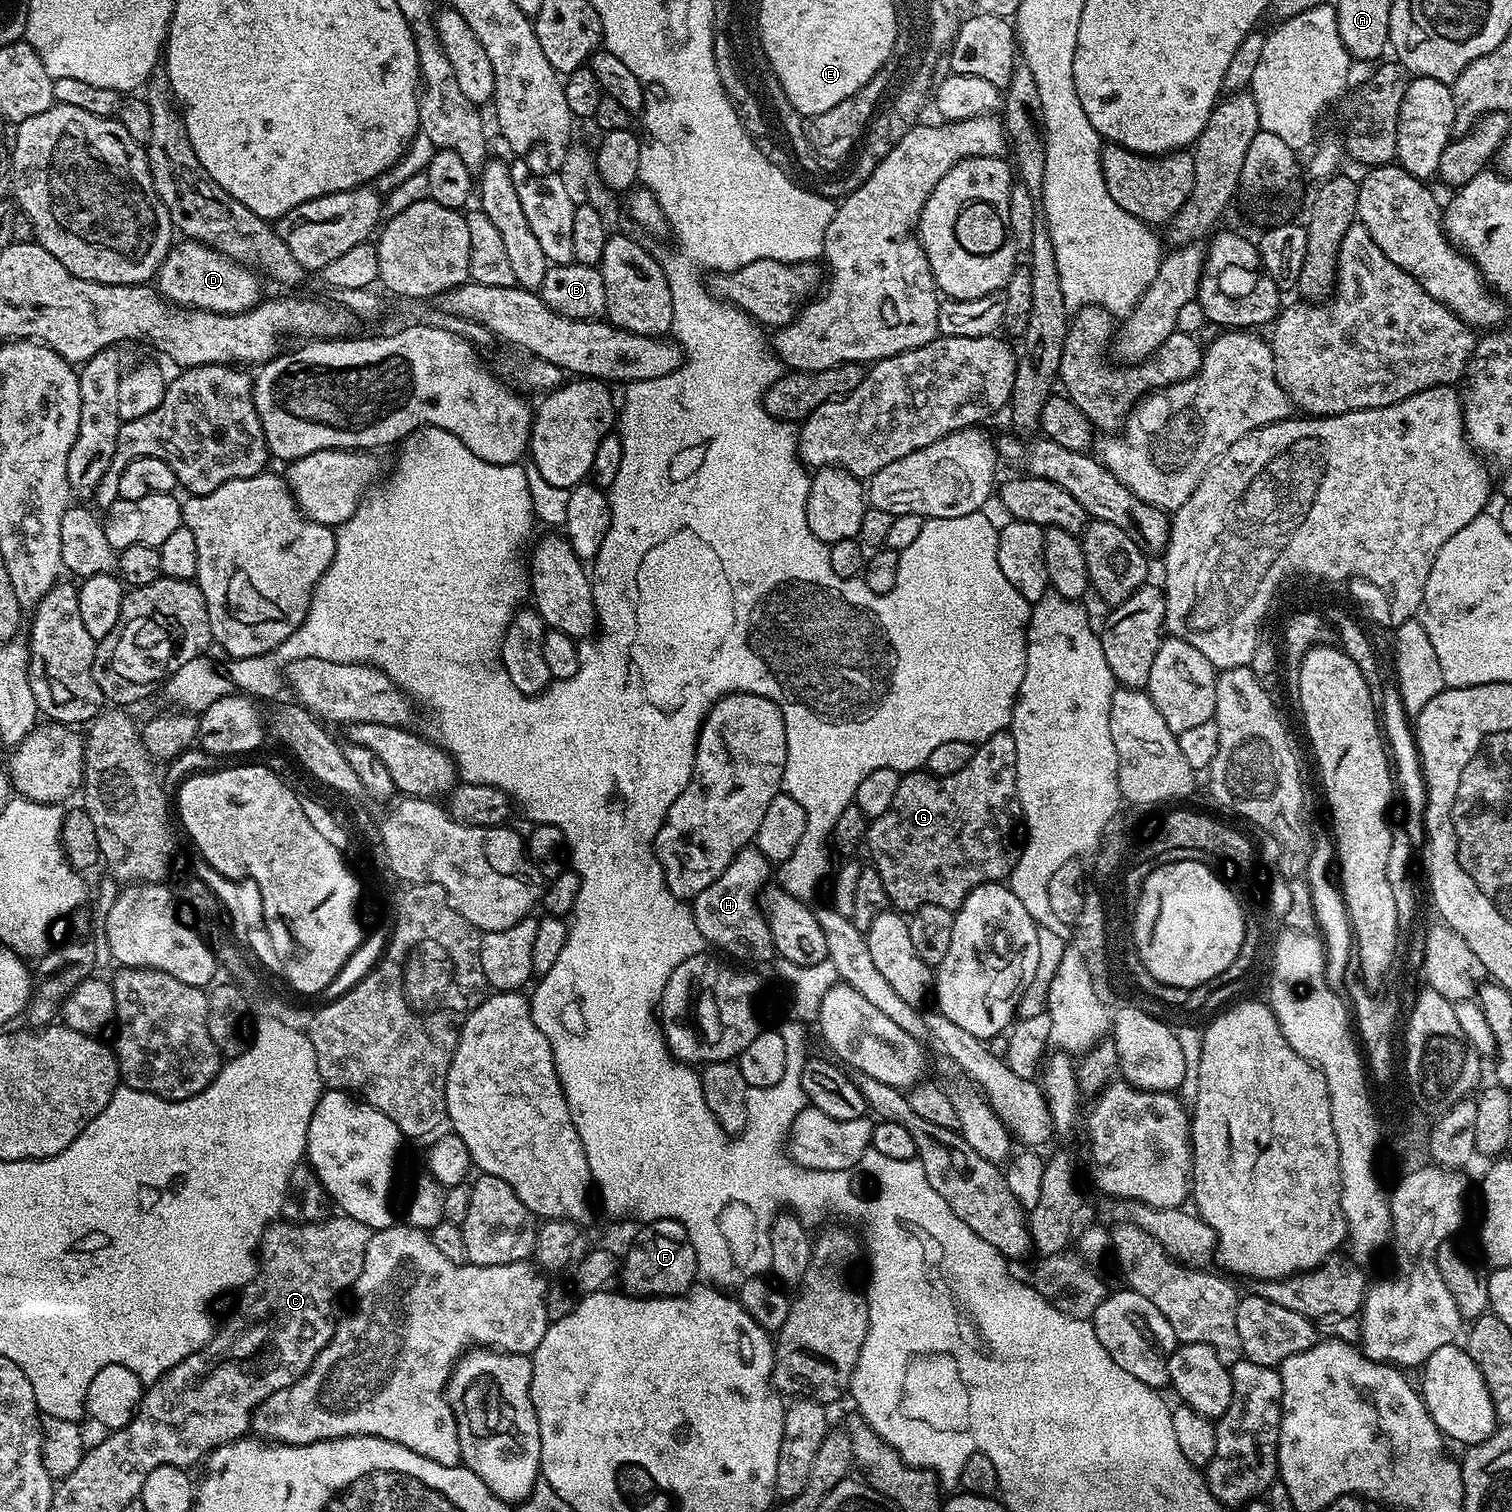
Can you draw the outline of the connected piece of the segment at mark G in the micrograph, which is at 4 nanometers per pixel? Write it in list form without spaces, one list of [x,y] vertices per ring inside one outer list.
[[[1005,730],[994,734],[989,740],[984,741],[972,753],[972,760],[958,774],[949,776],[934,776],[927,770],[917,770],[901,775],[898,794],[894,794],[894,802],[890,802],[890,810],[886,814],[875,817],[869,823],[866,837],[866,852],[872,855],[871,867],[876,869],[877,874],[882,878],[882,886],[888,895],[889,905],[901,914],[911,914],[922,906],[933,904],[943,908],[957,909],[962,906],[966,897],[979,886],[979,884],[991,884],[1003,881],[1011,877],[1012,868],[1016,865],[1014,848],[1012,852],[1012,827],[1018,824],[1018,817],[1021,815],[1020,802],[1016,799],[1016,763],[1018,762],[1018,750],[1014,746],[1014,738],[1011,731]]]

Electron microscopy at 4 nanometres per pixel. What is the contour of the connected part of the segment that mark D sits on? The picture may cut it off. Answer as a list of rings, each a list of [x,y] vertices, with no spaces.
[[[187,238],[173,243],[160,271],[154,277],[155,287],[165,300],[182,308],[201,308],[207,312],[245,312],[260,303],[260,280],[246,264],[231,260],[216,248]]]

